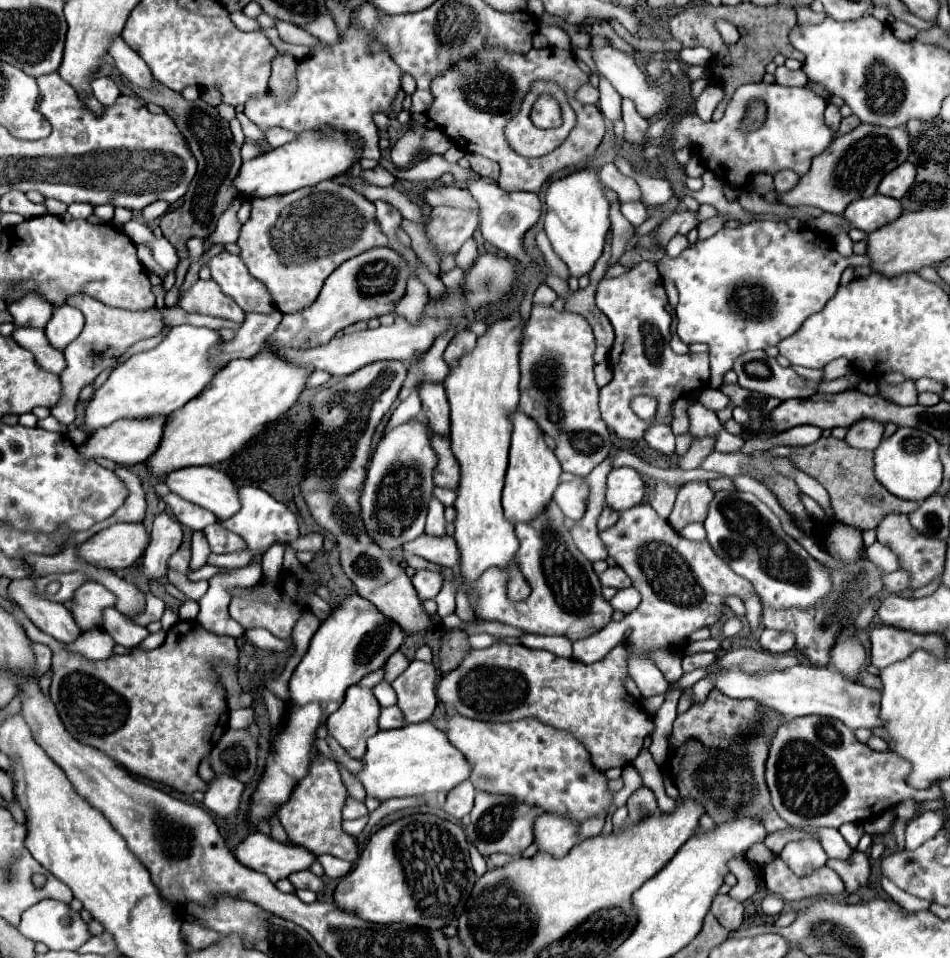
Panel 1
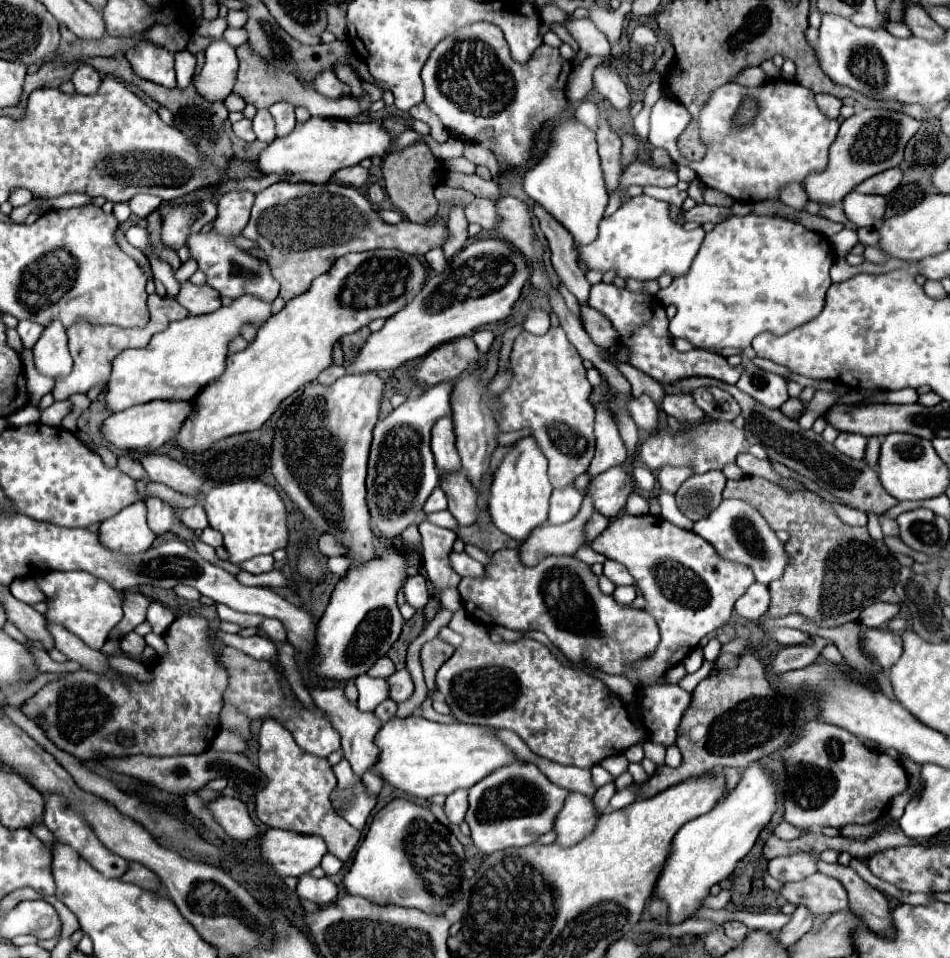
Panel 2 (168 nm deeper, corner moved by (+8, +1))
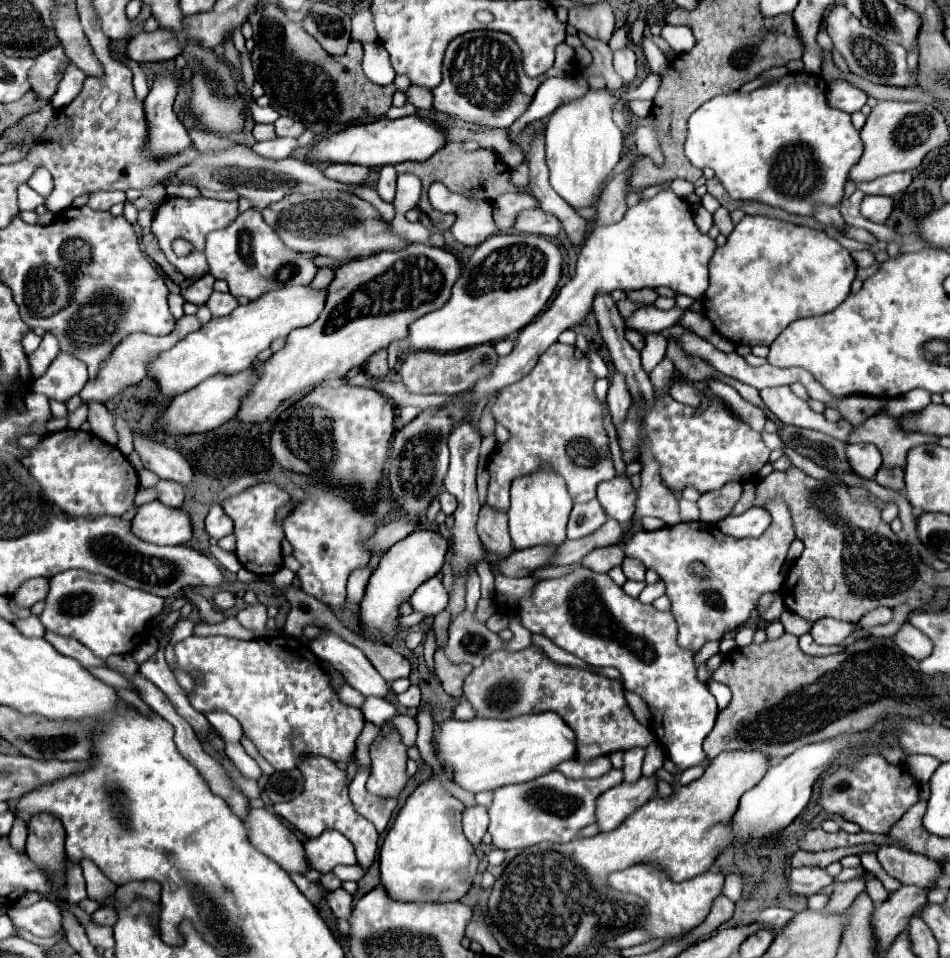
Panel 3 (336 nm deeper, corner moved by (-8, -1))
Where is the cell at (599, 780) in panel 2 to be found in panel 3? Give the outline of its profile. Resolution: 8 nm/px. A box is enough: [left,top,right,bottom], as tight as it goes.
[488,769,622,849]

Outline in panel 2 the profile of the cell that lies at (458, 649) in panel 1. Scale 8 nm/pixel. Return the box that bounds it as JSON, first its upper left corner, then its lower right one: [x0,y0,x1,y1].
[420,639,454,691]

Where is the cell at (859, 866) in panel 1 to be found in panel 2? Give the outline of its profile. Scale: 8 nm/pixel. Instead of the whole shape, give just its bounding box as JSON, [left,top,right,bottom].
[818,859,894,937]

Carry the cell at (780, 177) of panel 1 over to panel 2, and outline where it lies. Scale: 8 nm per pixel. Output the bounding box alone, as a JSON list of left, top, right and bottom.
[780,183,808,211]

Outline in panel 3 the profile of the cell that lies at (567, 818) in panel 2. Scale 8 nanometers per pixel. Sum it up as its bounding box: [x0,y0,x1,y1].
[596,777,656,833]

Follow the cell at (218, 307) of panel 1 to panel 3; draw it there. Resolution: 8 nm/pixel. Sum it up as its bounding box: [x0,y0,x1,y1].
[206,291,238,317]

